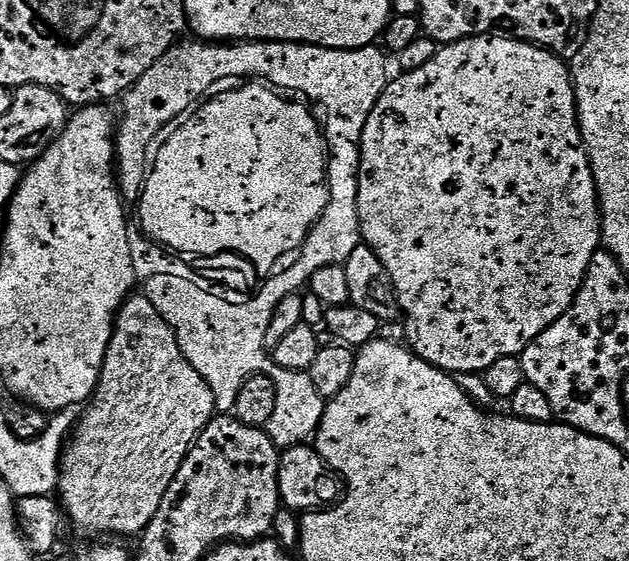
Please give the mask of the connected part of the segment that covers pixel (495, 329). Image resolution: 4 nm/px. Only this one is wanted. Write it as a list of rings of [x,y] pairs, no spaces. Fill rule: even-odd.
[[[509,35],[463,37],[462,40],[454,41],[450,45],[442,45],[436,56],[428,59],[428,63],[424,63],[424,67],[416,67],[398,76],[402,77],[396,78],[395,81],[393,78],[380,95],[376,107],[372,107],[362,132],[362,150],[358,168],[358,218],[362,224],[362,241],[378,256],[380,263],[384,263],[390,276],[390,282],[394,284],[394,294],[398,296],[398,308],[404,321],[406,317],[407,339],[405,338],[405,340],[408,342],[409,348],[414,350],[414,354],[427,361],[429,365],[434,365],[451,375],[481,374],[488,367],[492,367],[492,363],[496,363],[496,359],[518,357],[552,322],[560,319],[560,315],[564,315],[568,311],[568,307],[574,301],[574,296],[578,294],[583,279],[586,278],[590,261],[600,249],[602,218],[598,207],[598,192],[592,175],[590,157],[586,154],[586,146],[582,143],[582,132],[578,129],[578,105],[574,102],[574,82],[570,76],[567,62],[559,54],[552,53],[549,49],[543,49],[540,45],[532,45],[528,41],[517,40]]]

